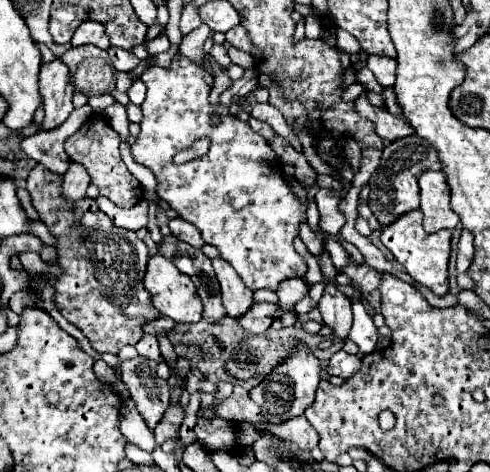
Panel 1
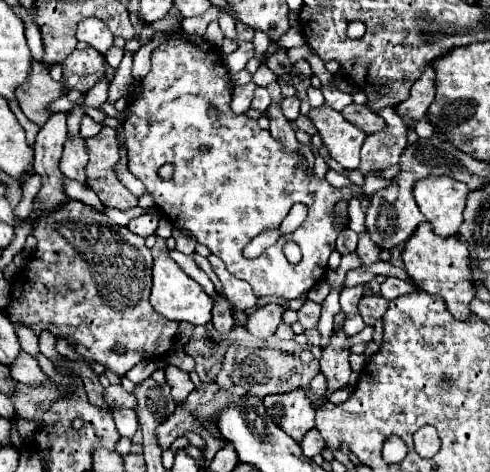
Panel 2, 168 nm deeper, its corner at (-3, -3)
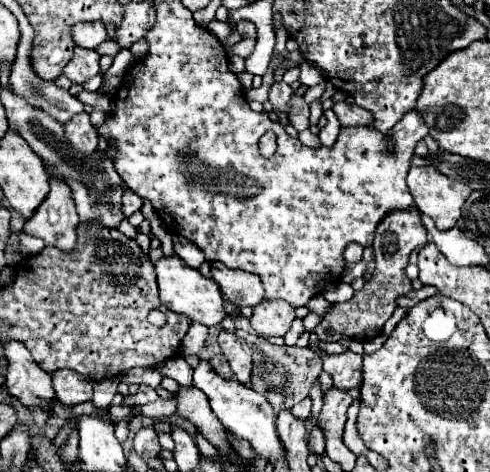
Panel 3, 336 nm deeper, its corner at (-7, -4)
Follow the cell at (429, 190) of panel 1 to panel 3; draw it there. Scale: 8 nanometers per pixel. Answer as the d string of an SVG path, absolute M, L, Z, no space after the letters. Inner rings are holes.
M432 165L410 167L406 181L416 207L432 217L440 231L448 231L456 225L462 205L472 193L468 185L448 179Z

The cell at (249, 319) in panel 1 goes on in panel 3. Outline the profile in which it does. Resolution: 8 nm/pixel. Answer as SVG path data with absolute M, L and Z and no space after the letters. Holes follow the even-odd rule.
M260 301L250 317L252 329L262 337L284 337L294 321L294 307L286 301Z

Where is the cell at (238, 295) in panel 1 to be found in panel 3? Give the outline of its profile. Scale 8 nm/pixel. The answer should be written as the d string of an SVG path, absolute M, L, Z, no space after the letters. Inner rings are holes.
M214 261L212 279L220 285L226 299L238 307L256 307L264 297L262 281L260 277L256 277L256 273L248 273L242 269L230 269L224 263Z

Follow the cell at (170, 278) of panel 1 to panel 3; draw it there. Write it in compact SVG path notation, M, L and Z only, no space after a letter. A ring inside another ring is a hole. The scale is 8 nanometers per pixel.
M178 255L174 257L162 257L160 261L156 261L156 277L158 277L158 289L160 289L160 303L176 313L186 315L190 321L202 323L206 327L218 325L224 315L224 299L220 293L220 287L216 285L216 281L202 277L196 269L188 267Z

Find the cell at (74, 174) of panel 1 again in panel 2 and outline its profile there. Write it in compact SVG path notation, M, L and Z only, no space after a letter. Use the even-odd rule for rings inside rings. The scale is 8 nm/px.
M82 136L68 138L64 144L64 156L60 162L60 170L64 172L64 176L84 184L86 182L86 172L84 172L86 164L88 164L88 152L84 148L84 138Z

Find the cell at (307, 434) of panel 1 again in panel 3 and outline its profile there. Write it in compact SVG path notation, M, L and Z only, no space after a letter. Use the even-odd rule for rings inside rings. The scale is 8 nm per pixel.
M318 425L308 435L308 447L310 447L312 453L324 455L324 447L326 447L326 443L324 443L324 431Z

